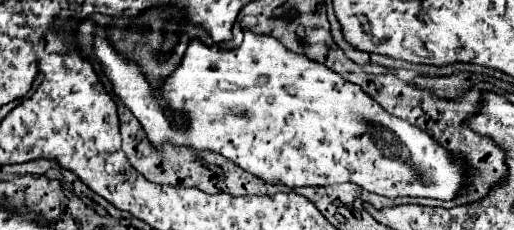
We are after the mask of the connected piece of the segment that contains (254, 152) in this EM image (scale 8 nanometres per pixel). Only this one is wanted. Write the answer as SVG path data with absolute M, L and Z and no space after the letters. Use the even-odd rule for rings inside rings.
M94 25L94 29L92 49L102 71L110 79L114 93L140 121L156 149L170 143L174 147L212 151L272 185L284 185L290 189L350 181L384 197L432 197L442 201L450 201L462 191L464 167L432 137L408 121L390 115L382 105L366 95L360 85L344 81L324 63L288 51L274 37L244 37L240 47L228 51L208 47L200 39L190 39L180 65L158 87L154 87L136 61L130 61L116 51L108 39L108 33L112 31L110 27ZM178 115L182 121L176 119Z

